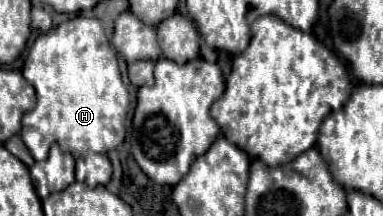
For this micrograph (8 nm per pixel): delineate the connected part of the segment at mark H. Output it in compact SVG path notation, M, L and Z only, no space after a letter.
M84 16L66 20L40 34L24 60L22 74L36 90L36 106L24 114L20 136L34 161L42 160L34 162L30 174L38 196L45 199L54 193L50 192L44 172L44 162L54 142L58 142L56 146L60 146L62 152L70 152L74 158L88 152L106 154L124 142L128 88L120 78L118 56L104 34L102 22Z

